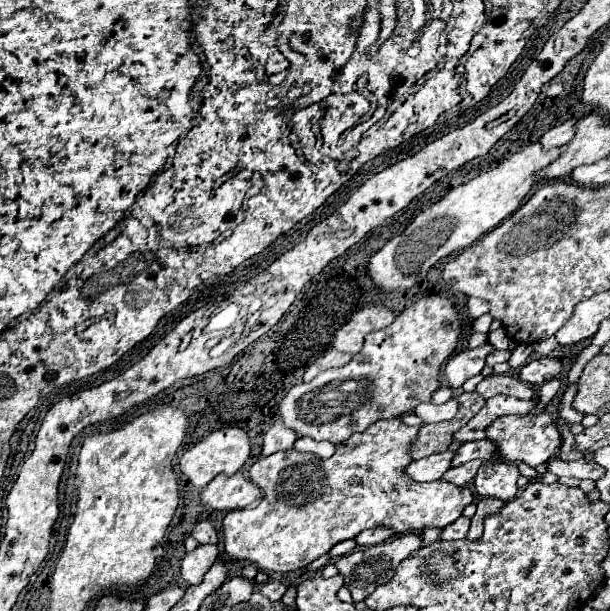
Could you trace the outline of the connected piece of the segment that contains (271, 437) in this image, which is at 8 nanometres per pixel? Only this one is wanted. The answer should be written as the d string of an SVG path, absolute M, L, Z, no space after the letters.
M276 422L266 434L264 434L264 442L262 442L262 458L278 452L278 450L290 450L292 444L296 440L294 430L288 430L284 424Z

